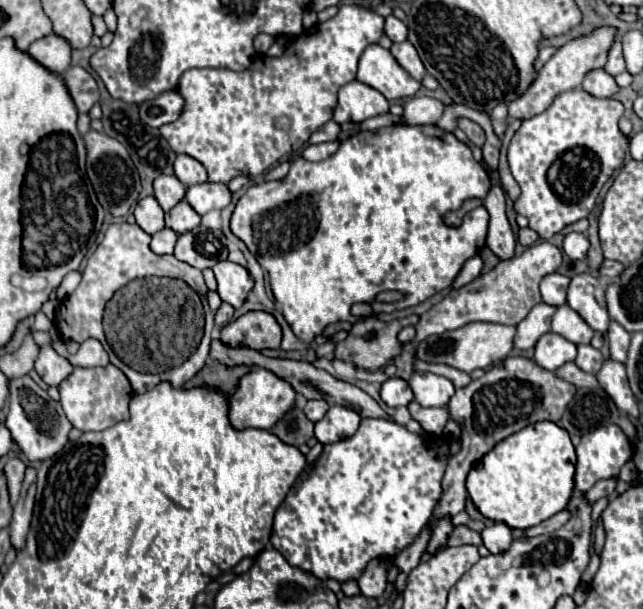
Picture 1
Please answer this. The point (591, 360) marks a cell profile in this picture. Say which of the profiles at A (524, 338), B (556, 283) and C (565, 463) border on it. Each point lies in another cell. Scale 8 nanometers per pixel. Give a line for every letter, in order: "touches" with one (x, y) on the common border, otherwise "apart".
A: apart
B: apart
C: apart

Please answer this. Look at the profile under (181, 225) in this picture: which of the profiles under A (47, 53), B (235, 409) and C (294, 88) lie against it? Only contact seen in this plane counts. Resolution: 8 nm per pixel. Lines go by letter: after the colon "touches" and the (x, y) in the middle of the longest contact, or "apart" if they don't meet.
A: apart
B: apart
C: apart

